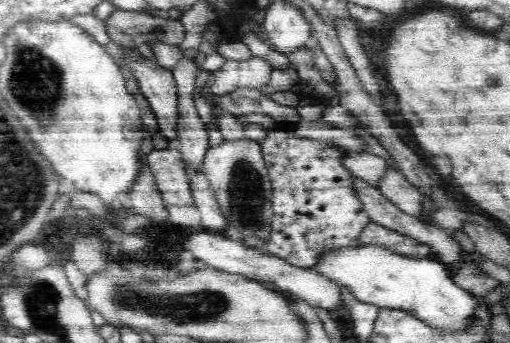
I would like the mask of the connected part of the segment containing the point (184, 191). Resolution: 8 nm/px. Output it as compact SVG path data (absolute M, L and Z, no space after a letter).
M177 147L153 149L147 155L147 163L154 174L157 191L166 205L193 204L185 163Z

